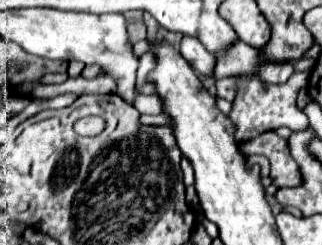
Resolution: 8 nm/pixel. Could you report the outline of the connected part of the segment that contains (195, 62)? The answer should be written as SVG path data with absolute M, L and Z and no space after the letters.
M184 36L182 46L180 46L180 54L186 58L186 62L192 66L192 70L198 76L214 78L216 58L198 40L192 40L192 36Z

